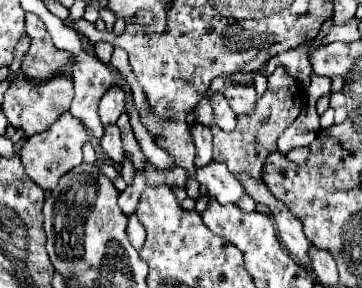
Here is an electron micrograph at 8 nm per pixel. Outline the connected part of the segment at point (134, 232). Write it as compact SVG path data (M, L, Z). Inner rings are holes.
M130 214L130 216L128 216L128 238L130 238L130 242L132 242L132 246L134 246L136 250L140 250L142 244L144 244L144 240L146 240L144 226L140 224L140 220L138 220L136 214Z

